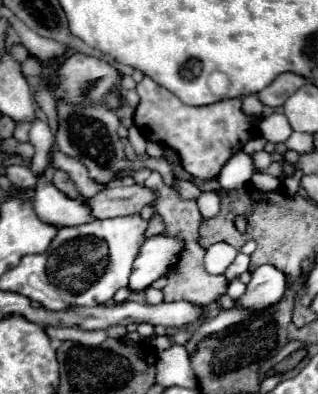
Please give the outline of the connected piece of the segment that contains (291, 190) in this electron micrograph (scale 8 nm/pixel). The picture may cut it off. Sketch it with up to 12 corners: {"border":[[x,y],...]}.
{"border":[[302,171],[282,181],[286,197],[292,197],[300,189]]}

